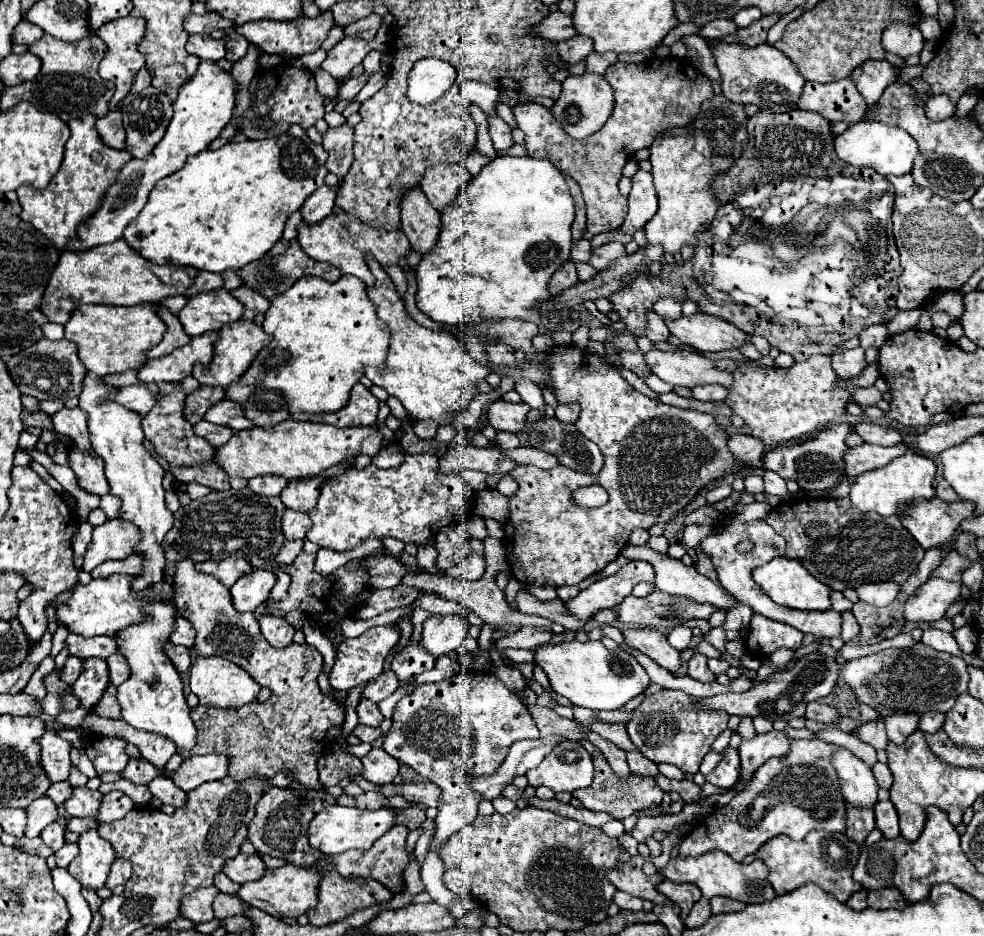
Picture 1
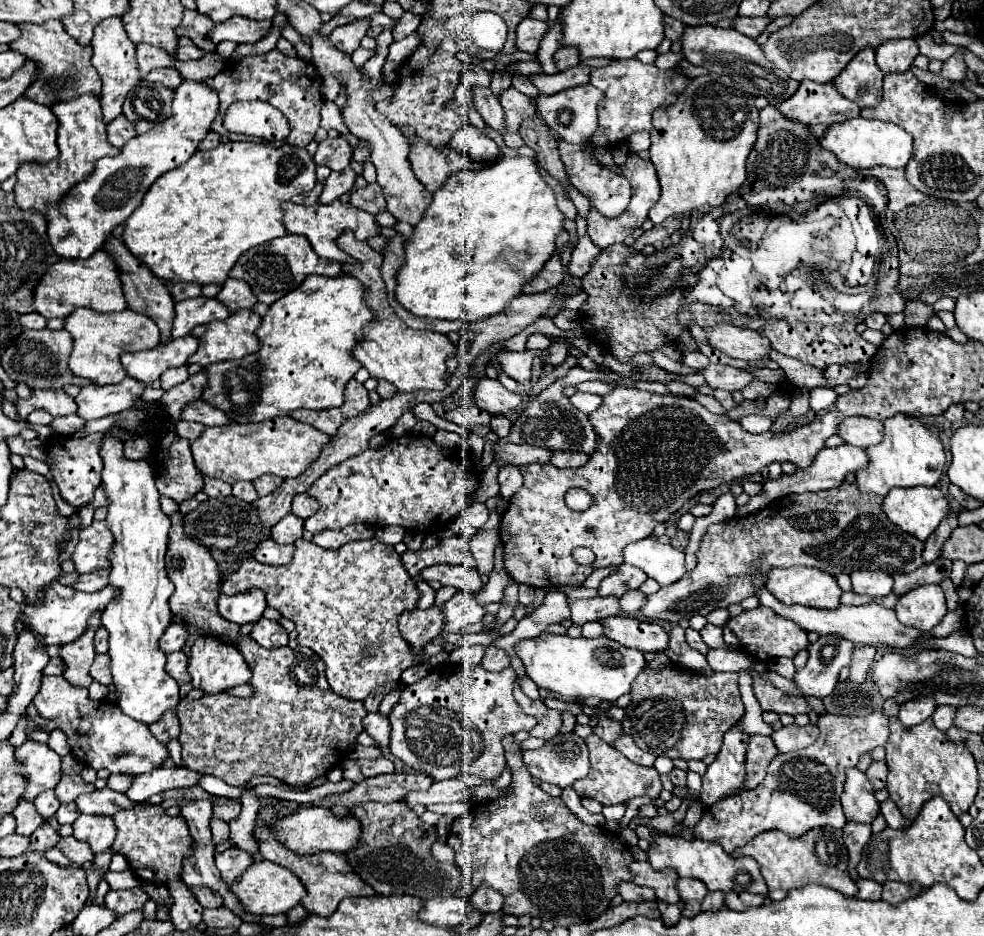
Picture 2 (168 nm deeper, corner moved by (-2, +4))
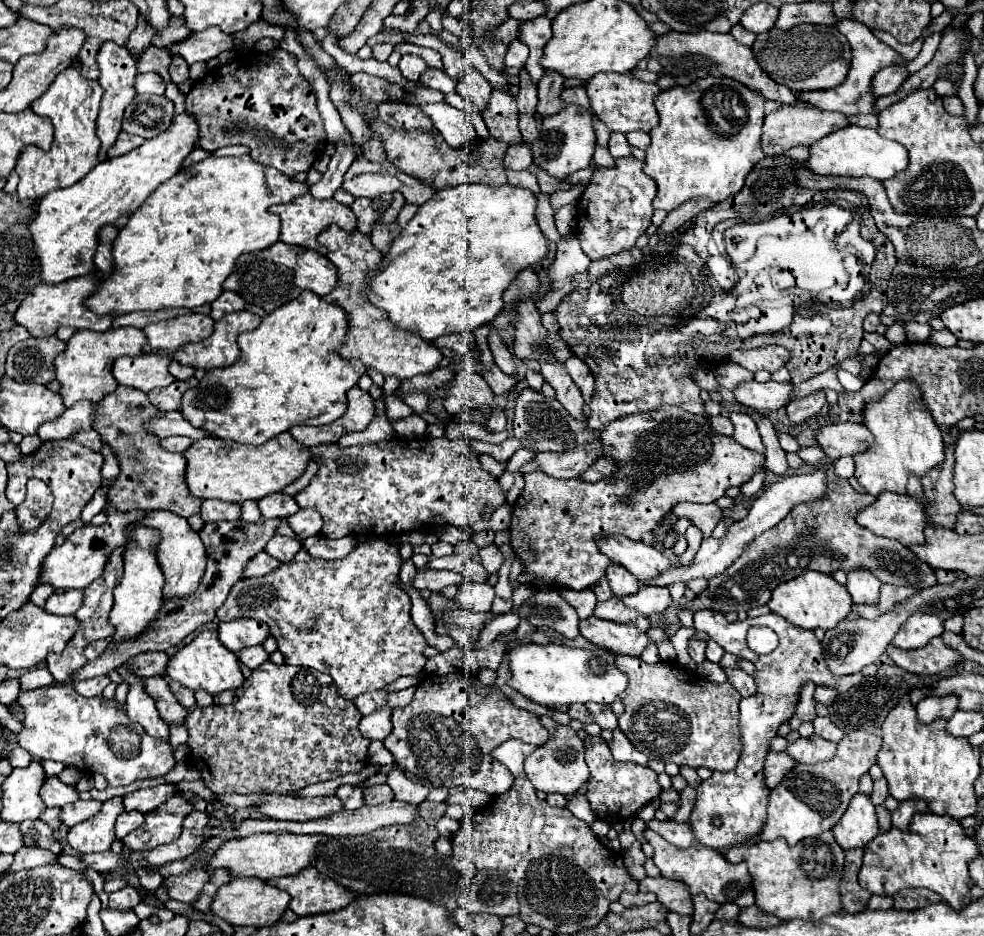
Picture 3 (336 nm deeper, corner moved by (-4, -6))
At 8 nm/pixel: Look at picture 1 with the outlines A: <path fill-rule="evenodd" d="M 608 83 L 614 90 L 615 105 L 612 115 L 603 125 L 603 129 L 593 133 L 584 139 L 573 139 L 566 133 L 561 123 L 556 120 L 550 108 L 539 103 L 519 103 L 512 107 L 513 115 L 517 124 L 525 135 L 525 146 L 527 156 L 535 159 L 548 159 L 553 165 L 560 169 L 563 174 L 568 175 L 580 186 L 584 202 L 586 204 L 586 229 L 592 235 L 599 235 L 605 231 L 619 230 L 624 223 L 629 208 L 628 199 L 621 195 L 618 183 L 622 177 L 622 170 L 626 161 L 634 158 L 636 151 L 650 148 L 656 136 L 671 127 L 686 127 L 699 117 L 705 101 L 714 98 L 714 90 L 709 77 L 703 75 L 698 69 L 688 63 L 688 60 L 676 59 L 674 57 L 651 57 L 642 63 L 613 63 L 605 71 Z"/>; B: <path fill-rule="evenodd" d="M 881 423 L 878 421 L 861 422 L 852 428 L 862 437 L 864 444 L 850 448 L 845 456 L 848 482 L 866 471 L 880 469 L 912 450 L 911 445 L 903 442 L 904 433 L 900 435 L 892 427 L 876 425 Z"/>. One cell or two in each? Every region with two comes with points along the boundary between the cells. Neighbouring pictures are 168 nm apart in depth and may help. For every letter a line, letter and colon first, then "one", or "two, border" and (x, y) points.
A: one
B: two, border (864, 442), (881, 446), (891, 446), (897, 442), (902, 442)

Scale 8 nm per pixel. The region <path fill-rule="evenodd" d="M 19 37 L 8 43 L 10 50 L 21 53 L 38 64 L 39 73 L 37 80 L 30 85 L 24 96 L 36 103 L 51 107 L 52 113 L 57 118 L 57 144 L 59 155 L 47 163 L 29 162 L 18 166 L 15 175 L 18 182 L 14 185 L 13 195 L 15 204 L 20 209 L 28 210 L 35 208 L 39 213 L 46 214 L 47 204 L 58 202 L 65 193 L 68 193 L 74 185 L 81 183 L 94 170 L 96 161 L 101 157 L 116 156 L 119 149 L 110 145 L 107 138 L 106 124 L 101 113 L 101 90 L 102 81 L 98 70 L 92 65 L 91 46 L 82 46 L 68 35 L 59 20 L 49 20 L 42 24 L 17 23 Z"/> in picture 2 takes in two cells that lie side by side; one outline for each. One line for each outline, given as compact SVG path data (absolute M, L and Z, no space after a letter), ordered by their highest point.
M49 20L42 24L17 23L19 37L8 43L10 50L21 53L38 64L37 80L30 85L24 96L36 103L51 107L61 101L69 101L85 93L101 96L102 81L98 70L92 65L91 46L82 46L68 35L59 20Z
M85 93L69 101L56 102L52 104L51 109L58 121L57 144L59 155L47 163L22 163L16 170L15 175L17 175L18 182L13 189L16 206L23 210L35 208L42 214L46 214L47 204L58 202L74 185L86 179L88 174L94 170L96 161L99 161L101 157L116 156L119 152L119 149L110 145L107 138L106 124L101 113L101 96L94 93Z

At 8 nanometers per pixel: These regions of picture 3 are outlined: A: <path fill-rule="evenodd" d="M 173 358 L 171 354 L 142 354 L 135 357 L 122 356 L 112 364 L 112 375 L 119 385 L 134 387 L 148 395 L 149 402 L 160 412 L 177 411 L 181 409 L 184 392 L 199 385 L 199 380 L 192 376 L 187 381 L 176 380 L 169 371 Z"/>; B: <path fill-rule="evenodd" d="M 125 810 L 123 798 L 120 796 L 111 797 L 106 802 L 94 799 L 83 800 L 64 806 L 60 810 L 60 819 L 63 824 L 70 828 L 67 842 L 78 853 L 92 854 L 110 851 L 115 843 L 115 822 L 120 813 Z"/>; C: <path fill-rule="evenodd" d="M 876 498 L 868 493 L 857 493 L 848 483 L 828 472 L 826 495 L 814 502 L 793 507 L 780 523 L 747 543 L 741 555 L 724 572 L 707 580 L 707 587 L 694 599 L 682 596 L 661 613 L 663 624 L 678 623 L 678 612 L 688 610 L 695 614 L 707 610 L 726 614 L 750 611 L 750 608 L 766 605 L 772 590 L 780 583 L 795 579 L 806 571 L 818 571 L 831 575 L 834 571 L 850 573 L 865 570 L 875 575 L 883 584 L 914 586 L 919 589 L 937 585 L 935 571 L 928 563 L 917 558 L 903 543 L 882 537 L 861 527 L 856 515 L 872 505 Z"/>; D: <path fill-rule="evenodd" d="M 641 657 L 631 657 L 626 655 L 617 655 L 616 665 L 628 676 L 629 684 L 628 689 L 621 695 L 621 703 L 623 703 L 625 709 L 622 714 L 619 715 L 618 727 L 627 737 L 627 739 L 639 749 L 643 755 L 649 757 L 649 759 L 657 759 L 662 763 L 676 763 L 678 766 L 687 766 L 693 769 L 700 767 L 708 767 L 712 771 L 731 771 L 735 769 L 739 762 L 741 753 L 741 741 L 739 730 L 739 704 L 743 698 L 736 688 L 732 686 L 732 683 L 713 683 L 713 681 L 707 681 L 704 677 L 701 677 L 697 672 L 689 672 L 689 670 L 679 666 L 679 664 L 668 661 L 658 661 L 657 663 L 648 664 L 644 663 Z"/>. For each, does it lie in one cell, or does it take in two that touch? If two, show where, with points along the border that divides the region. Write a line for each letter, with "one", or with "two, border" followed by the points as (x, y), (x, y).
A: two, border (177, 380), (150, 390), (147, 394)
B: two, border (103, 802), (96, 814), (81, 822), (77, 822), (70, 828)
C: one
D: one

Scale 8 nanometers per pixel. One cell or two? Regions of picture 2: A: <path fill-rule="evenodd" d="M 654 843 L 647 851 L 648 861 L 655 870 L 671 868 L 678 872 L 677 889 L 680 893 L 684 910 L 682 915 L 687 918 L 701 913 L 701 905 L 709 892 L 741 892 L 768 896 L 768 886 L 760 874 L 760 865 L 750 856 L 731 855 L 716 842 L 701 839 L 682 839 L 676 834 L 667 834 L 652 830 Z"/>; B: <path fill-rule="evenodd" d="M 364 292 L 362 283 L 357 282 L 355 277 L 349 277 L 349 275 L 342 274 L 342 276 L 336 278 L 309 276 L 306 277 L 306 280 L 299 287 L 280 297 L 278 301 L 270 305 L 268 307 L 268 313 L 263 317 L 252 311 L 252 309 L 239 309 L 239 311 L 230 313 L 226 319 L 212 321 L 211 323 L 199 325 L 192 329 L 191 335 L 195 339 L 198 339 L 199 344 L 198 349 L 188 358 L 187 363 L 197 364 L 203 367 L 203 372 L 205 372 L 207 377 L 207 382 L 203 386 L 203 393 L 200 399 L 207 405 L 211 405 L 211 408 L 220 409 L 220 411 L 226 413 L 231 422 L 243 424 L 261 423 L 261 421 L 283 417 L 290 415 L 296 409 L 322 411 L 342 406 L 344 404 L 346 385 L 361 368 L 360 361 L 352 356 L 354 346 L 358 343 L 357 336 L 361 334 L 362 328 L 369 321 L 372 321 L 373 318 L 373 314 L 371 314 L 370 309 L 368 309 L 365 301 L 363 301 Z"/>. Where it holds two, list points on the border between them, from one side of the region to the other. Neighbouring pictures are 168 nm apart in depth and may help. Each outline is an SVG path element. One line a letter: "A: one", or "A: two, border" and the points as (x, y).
A: two, border (679, 878), (698, 878), (705, 885), (708, 892)
B: two, border (261, 317), (254, 333), (258, 342), (254, 352), (238, 359), (219, 360), (203, 368)

